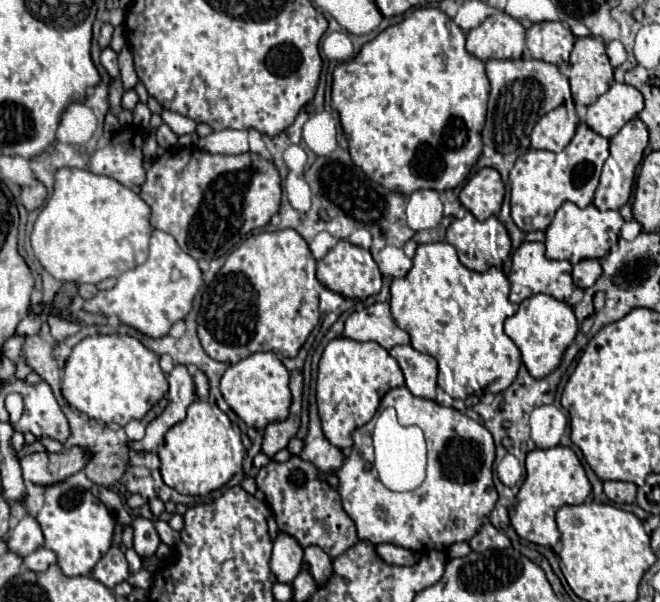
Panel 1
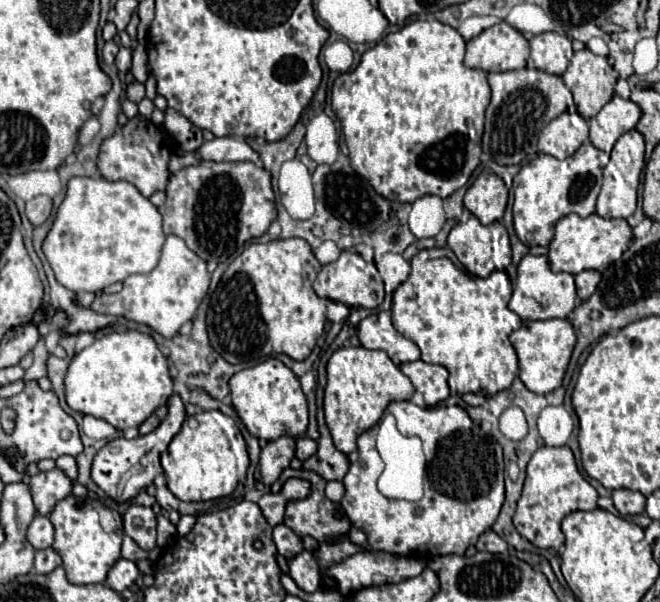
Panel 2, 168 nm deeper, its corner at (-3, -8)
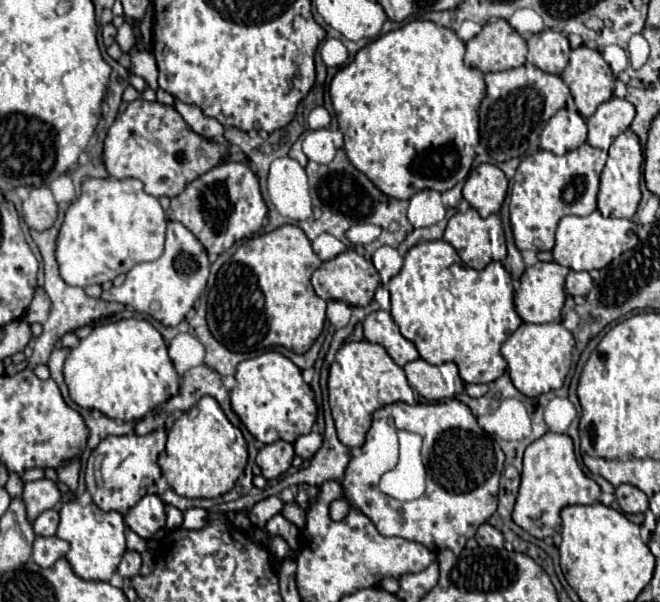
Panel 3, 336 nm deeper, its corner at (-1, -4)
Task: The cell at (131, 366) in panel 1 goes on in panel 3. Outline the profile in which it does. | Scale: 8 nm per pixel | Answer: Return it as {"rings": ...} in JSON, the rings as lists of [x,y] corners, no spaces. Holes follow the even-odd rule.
{"rings":[[[127,318],[95,326],[65,360],[65,382],[71,398],[113,420],[139,420],[179,392],[181,378],[167,354],[163,336],[149,320]]]}

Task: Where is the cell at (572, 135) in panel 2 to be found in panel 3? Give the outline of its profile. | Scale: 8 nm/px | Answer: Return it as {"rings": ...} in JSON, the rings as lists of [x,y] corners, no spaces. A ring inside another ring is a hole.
{"rings":[[[561,108],[541,132],[541,148],[557,156],[579,148],[587,140],[587,124],[577,110]]]}

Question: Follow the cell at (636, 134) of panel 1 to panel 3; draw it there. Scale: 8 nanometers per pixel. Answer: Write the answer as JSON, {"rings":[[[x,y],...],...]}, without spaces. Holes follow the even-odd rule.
{"rings":[[[625,130],[613,140],[608,150],[608,160],[600,176],[597,209],[603,216],[633,218],[641,202],[641,188],[639,188],[641,164],[643,164],[643,150],[637,140],[637,134],[633,130]]]}

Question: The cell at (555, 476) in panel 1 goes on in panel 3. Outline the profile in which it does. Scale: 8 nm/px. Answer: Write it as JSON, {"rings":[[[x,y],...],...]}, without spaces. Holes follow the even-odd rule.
{"rings":[[[547,432],[539,440],[531,442],[525,450],[521,486],[513,510],[513,522],[531,536],[543,540],[561,532],[561,518],[559,518],[561,508],[569,504],[595,504],[599,500],[599,494],[601,494],[599,484],[581,470],[575,458],[571,436]]]}

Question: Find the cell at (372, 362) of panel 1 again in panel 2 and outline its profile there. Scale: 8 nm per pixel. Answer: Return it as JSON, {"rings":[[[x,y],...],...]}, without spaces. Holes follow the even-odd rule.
{"rings":[[[347,346],[333,352],[327,362],[327,386],[323,398],[325,422],[333,444],[339,452],[353,452],[355,440],[365,430],[373,428],[393,400],[409,400],[415,388],[411,380],[391,362],[383,350],[367,350],[363,346]]]}

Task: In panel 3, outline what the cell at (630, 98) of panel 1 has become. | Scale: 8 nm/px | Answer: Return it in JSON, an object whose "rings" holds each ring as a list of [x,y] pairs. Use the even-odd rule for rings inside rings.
{"rings":[[[611,98],[609,102],[601,104],[597,112],[587,120],[589,126],[587,142],[595,148],[607,150],[611,142],[631,126],[633,116],[635,116],[633,104],[629,104],[627,100]]]}

